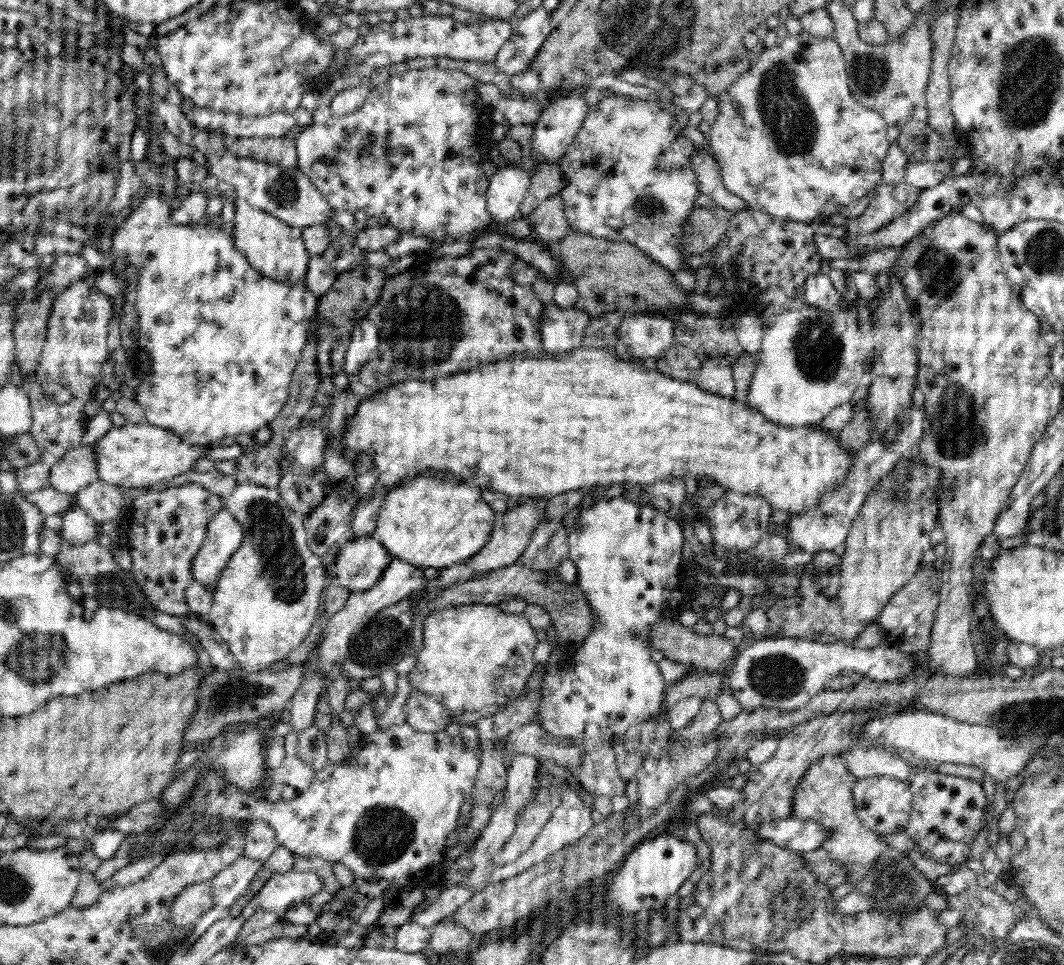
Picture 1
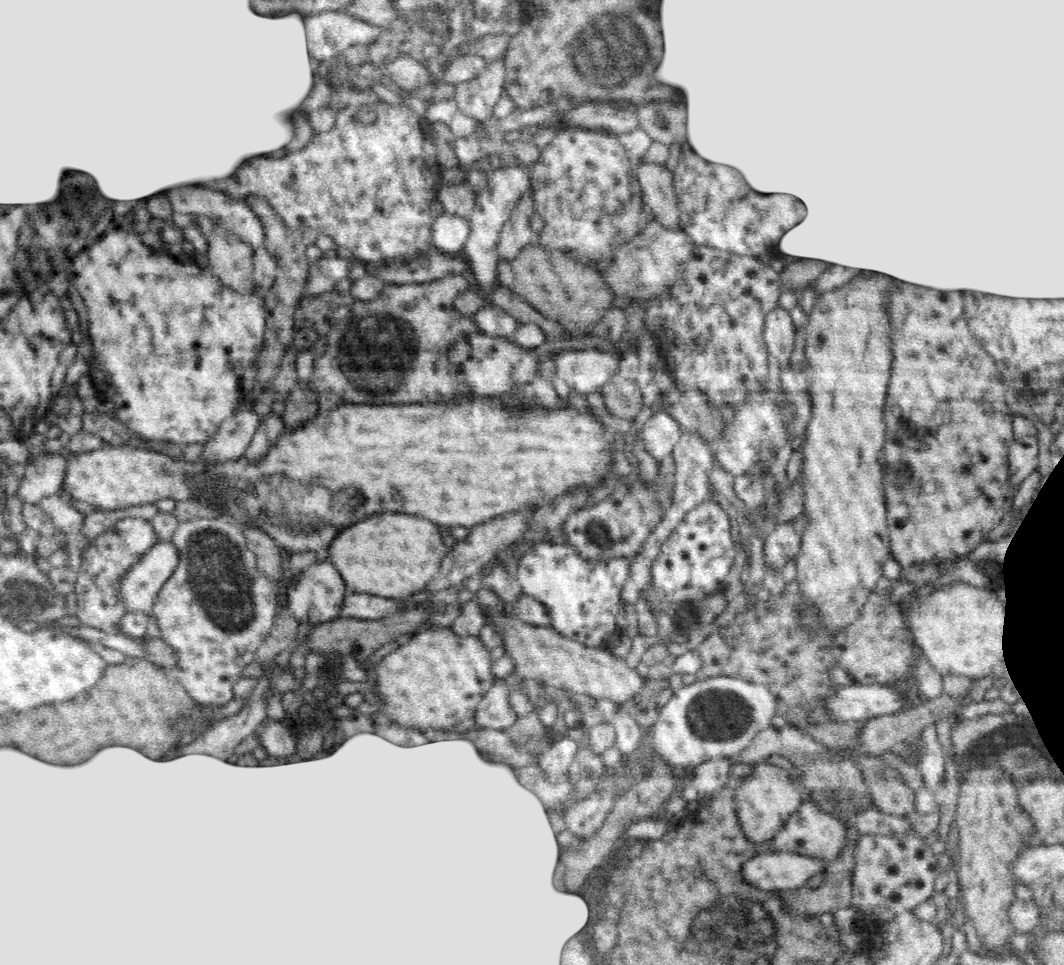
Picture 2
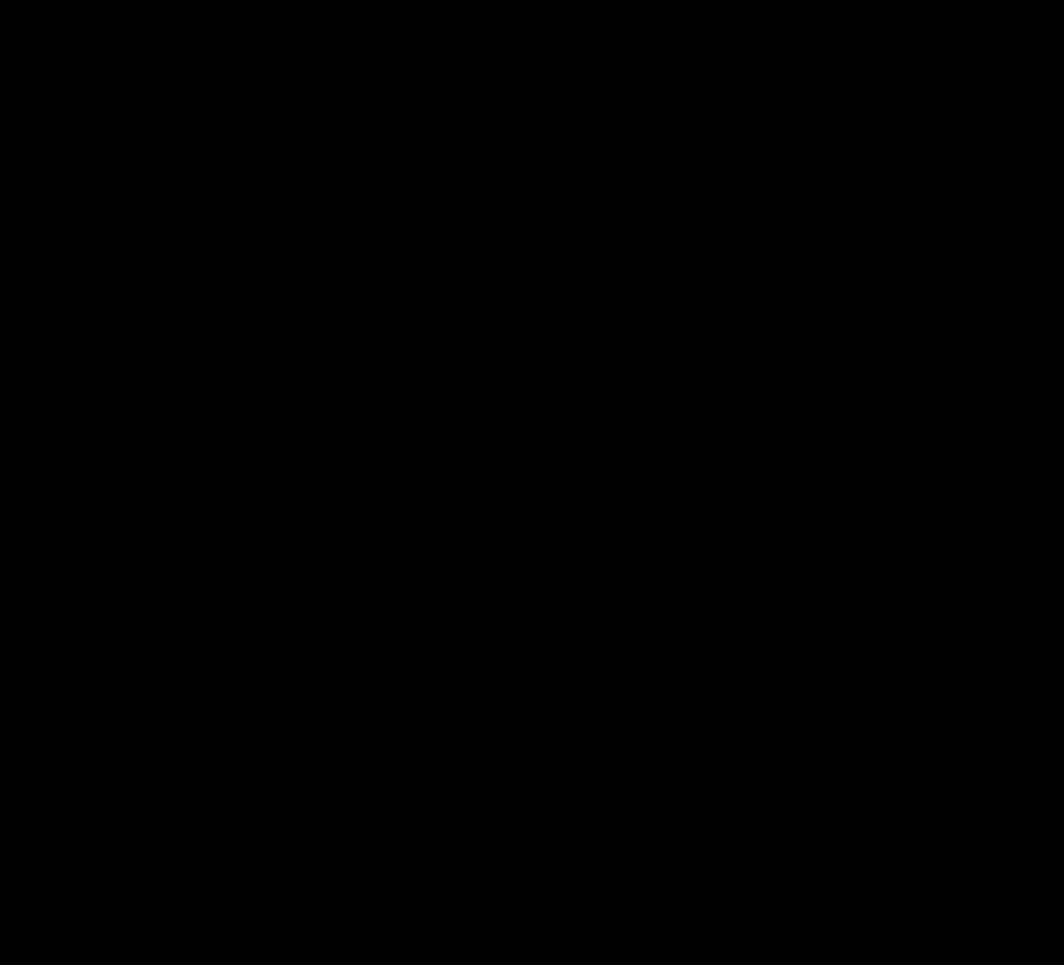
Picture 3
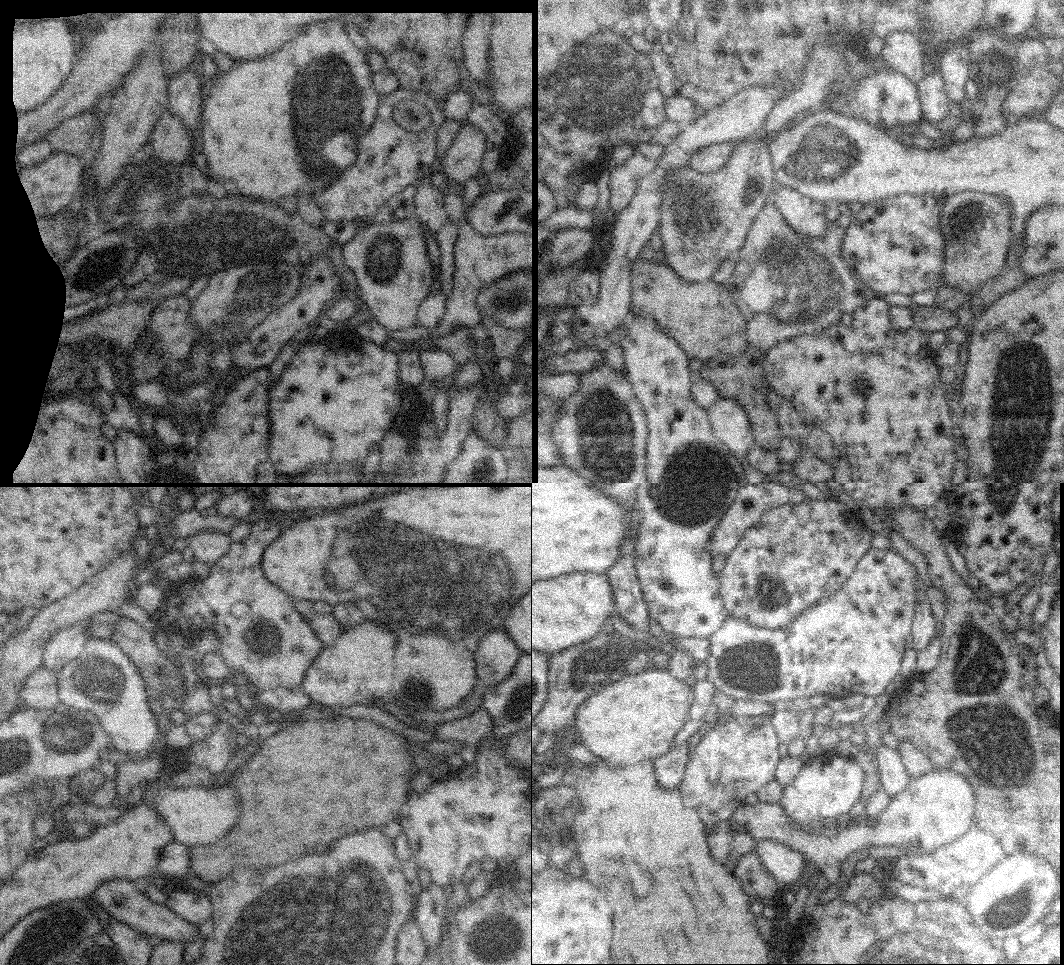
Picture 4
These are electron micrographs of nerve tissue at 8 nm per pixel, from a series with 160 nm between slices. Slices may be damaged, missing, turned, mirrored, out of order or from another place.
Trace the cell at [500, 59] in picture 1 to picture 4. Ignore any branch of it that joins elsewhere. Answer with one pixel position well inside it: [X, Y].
[625, 180]

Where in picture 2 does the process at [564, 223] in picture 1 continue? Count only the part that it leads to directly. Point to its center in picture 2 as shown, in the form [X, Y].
[515, 235]

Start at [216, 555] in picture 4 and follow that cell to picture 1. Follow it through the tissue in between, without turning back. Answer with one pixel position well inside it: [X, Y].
[78, 469]

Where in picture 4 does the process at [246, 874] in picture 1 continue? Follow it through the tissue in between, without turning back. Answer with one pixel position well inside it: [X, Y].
[411, 949]

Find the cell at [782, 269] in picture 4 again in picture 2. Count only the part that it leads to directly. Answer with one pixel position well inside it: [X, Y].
[643, 268]

